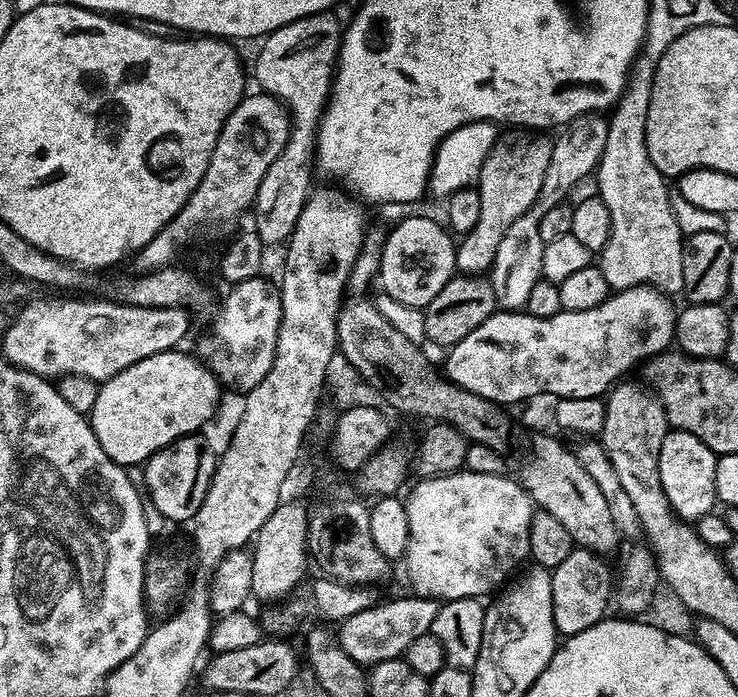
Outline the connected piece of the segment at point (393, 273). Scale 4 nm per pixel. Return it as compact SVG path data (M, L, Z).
M408 216L398 221L392 232L390 228L384 238L378 273L378 284L384 287L381 288L383 295L396 296L398 302L422 309L434 302L434 294L438 294L456 272L454 236L441 221L440 224L428 216Z

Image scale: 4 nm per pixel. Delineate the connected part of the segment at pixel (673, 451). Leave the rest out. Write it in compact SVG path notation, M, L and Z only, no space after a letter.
M670 430L662 442L662 450L658 458L658 470L662 478L662 490L666 490L666 498L676 515L683 520L695 522L713 511L718 501L714 490L714 466L717 453L702 442L702 438L694 438L694 434Z

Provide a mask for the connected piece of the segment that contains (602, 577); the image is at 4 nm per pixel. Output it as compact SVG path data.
M573 547L572 552L552 573L552 601L554 626L561 637L567 638L586 630L605 619L614 596L614 572L608 569L609 561L589 548Z

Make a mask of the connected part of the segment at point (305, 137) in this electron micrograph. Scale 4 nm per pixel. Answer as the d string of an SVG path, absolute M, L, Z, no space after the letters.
M332 10L319 12L313 16L298 18L278 30L269 32L267 36L263 37L261 44L264 45L261 46L260 53L256 56L256 80L260 83L259 91L278 98L287 106L288 114L292 118L292 129L286 146L282 150L282 154L278 154L278 158L274 158L270 170L266 170L250 209L251 227L265 246L283 245L287 241L298 222L298 214L302 214L304 203L314 188L312 172L314 173L316 132L320 128L320 119L328 104L328 95L332 93L332 77L336 75L336 59L340 56L342 24L336 21L336 14Z

